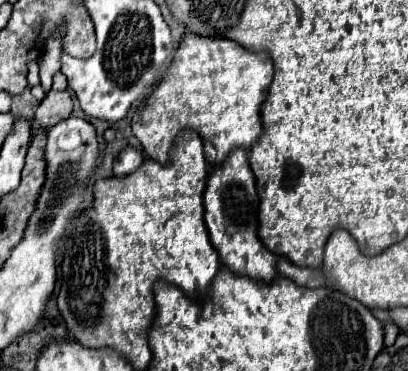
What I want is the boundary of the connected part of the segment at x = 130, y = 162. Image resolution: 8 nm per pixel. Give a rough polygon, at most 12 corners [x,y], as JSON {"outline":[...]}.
{"outline":[[127,146],[113,164],[113,176],[127,176],[143,164],[143,154]]}

